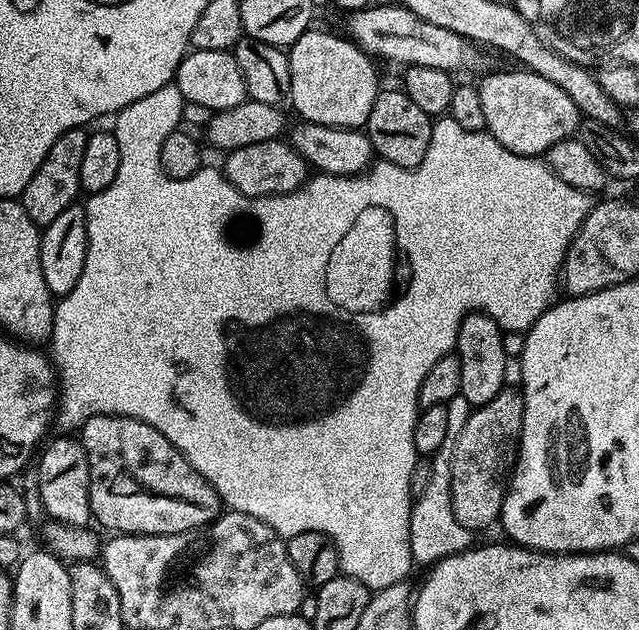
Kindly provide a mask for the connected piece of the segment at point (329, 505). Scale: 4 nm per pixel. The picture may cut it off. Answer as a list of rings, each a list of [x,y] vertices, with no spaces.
[[[172,82],[156,89],[156,93],[148,93],[148,97],[140,97],[140,101],[132,101],[132,105],[128,105],[123,111],[113,116],[112,130],[120,145],[120,170],[116,172],[116,178],[112,180],[112,185],[108,185],[108,189],[90,195],[87,198],[88,201],[85,200],[88,245],[84,257],[84,273],[80,273],[80,281],[76,281],[76,289],[72,289],[72,293],[61,296],[57,300],[52,333],[48,340],[48,348],[50,347],[48,358],[56,368],[58,382],[56,427],[62,430],[59,432],[70,433],[73,432],[70,431],[73,427],[74,430],[82,428],[93,415],[127,415],[133,419],[142,419],[148,425],[152,425],[152,429],[164,433],[164,437],[168,437],[168,441],[172,441],[172,445],[177,451],[181,451],[182,456],[192,465],[192,469],[196,469],[196,473],[200,473],[200,477],[204,477],[208,481],[208,485],[212,485],[212,489],[216,489],[216,493],[229,510],[239,511],[248,517],[256,517],[260,521],[264,521],[264,525],[272,528],[277,535],[283,537],[309,531],[324,533],[336,545],[341,574],[360,581],[364,586],[369,587],[371,592],[403,582],[407,578],[406,574],[409,573],[410,567],[415,566],[408,541],[408,525],[412,506],[409,482],[413,465],[419,457],[414,444],[414,430],[420,410],[418,405],[420,384],[424,382],[428,369],[432,369],[432,365],[436,365],[436,361],[440,361],[440,357],[449,355],[455,350],[458,342],[458,330],[466,315],[470,315],[474,311],[483,311],[485,315],[490,315],[495,319],[503,331],[527,332],[548,308],[554,306],[556,302],[554,294],[560,291],[560,272],[566,250],[573,241],[574,234],[580,229],[584,217],[590,212],[591,196],[580,189],[572,189],[572,185],[564,185],[564,181],[560,181],[560,177],[556,177],[556,173],[552,173],[552,169],[547,167],[541,158],[512,153],[508,149],[504,149],[504,145],[500,145],[500,141],[493,139],[486,131],[469,131],[456,125],[456,121],[442,117],[434,123],[432,141],[428,141],[428,153],[424,153],[424,161],[420,161],[420,165],[416,165],[410,171],[385,161],[378,161],[369,169],[356,175],[311,174],[306,182],[292,193],[248,197],[233,187],[218,169],[214,169],[211,175],[208,173],[209,170],[203,169],[197,175],[187,179],[173,179],[164,173],[164,169],[160,165],[160,145],[164,145],[164,137],[168,137],[168,133],[175,130],[176,124],[181,120],[183,102],[177,83]]]

